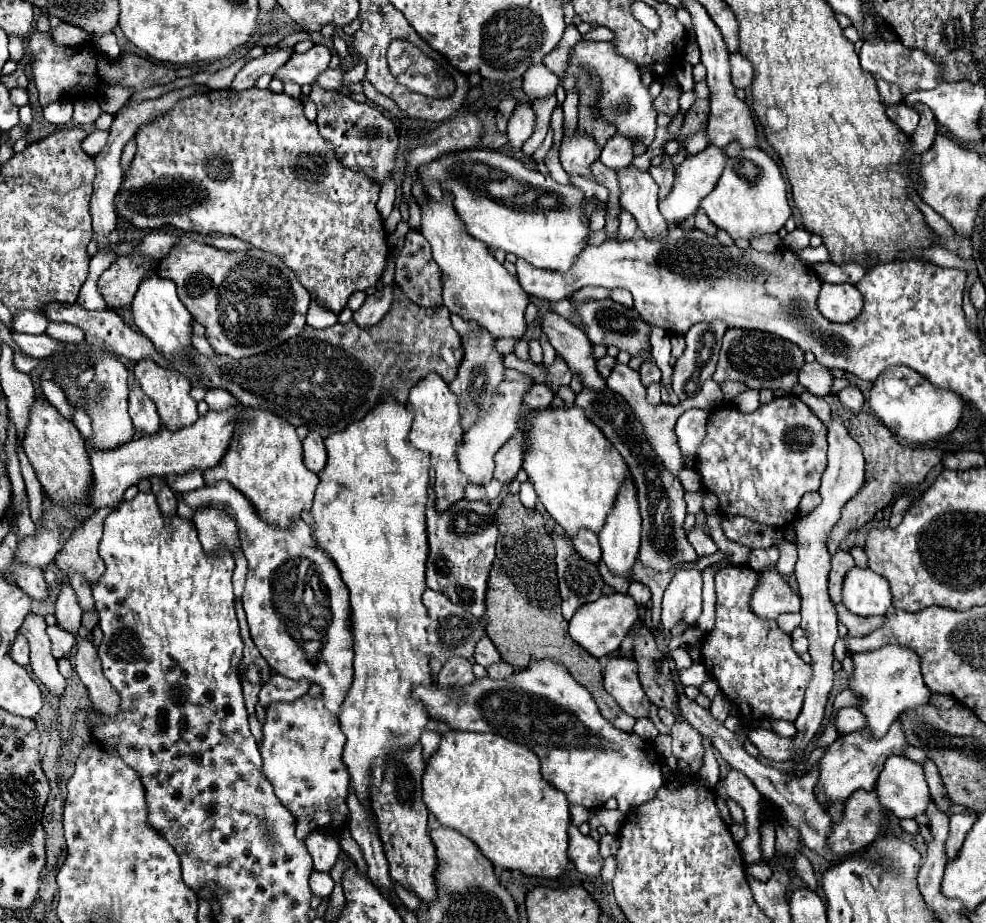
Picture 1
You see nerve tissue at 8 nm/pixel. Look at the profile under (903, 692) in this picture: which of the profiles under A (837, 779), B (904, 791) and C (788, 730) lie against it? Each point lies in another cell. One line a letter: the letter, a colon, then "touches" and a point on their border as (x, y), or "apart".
A: touches (884, 734)
B: apart
C: apart

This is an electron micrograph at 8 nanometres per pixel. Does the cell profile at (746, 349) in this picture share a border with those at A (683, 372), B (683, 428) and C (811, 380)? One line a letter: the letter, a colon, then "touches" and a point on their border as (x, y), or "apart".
A: touches (720, 346)
B: apart
C: touches (798, 372)

